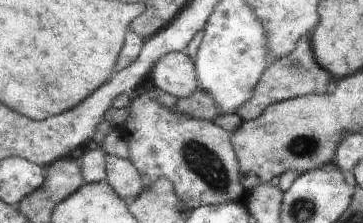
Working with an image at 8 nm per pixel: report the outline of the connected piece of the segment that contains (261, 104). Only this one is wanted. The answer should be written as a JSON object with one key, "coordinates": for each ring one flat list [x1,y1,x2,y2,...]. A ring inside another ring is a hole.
{"coordinates":[[301,39,301,43,296,43,297,51,287,54,272,60,272,62,265,68,261,79,253,88,251,97,236,109,236,114,243,121,253,121,259,118,260,115,267,109,267,107,277,102,285,100,297,99,304,95,325,95,327,85,329,85,329,73,325,69,319,67,319,63,313,57,309,39]]}

